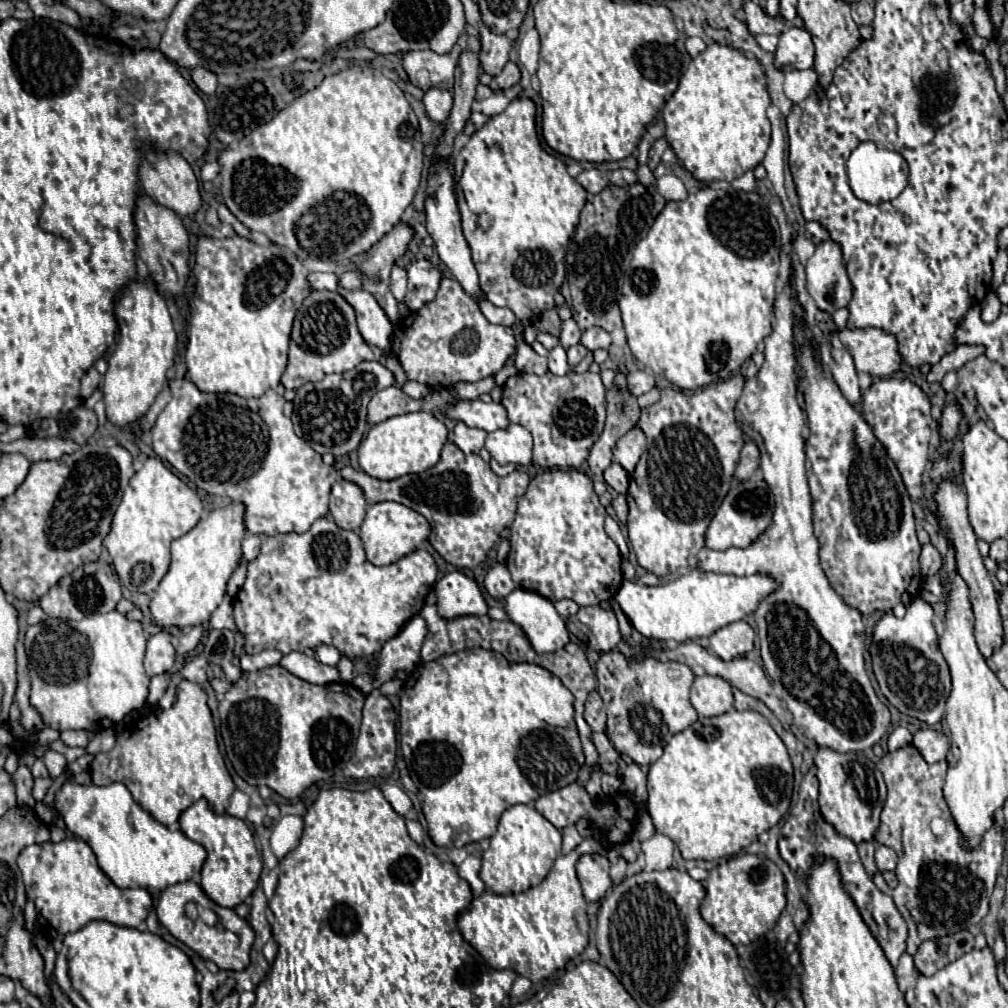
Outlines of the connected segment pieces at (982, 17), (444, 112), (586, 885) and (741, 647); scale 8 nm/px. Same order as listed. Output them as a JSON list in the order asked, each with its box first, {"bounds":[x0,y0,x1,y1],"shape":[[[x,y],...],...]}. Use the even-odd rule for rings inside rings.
[{"bounds":[971,9,993,39],"shape":[[[975,9],[973,13],[975,15],[971,15],[971,25],[977,31],[977,35],[985,37],[985,39],[991,39],[993,37],[993,25],[991,25],[987,9]]]},{"bounds":[423,87,453,123],"shape":[[[431,87],[423,95],[423,105],[425,105],[425,111],[427,111],[431,121],[443,123],[449,117],[449,111],[453,107],[453,95],[449,91]]]},{"bounds":[577,855,611,903],"shape":[[[581,855],[577,861],[577,877],[583,887],[583,895],[589,903],[599,901],[605,891],[611,887],[609,879],[609,861],[601,855]]]},{"bounds":[709,621,755,661],"shape":[[[735,621],[735,623],[725,625],[719,631],[715,631],[709,637],[709,643],[711,643],[711,649],[723,661],[731,661],[731,659],[741,657],[747,651],[751,651],[753,639],[755,639],[755,631],[745,621]]]}]

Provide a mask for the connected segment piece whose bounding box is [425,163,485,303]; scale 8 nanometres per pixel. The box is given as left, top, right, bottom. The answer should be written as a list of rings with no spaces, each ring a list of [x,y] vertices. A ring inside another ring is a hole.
[[[447,163],[433,165],[431,175],[429,175],[429,187],[427,187],[427,201],[425,201],[425,211],[427,211],[427,231],[435,239],[435,249],[441,257],[441,261],[449,267],[453,277],[459,281],[463,291],[471,295],[477,303],[485,299],[481,287],[479,287],[479,275],[475,271],[475,265],[471,261],[471,249],[463,237],[461,231],[461,215],[457,209],[455,193],[453,193],[453,175],[449,173]]]

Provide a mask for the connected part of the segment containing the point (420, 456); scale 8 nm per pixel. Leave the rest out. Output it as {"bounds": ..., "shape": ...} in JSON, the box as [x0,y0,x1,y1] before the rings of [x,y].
{"bounds":[359,411,447,479],"shape":[[[417,411],[391,417],[373,425],[359,445],[361,469],[377,479],[397,479],[409,473],[421,473],[439,461],[441,449],[447,443],[447,427],[431,413]]]}

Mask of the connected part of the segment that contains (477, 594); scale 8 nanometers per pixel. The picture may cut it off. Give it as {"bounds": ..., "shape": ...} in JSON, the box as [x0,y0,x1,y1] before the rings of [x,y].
{"bounds":[435,571,487,619],"shape":[[[463,571],[447,573],[441,581],[435,583],[435,593],[439,615],[445,619],[487,613],[487,603],[477,581],[467,577]]]}

